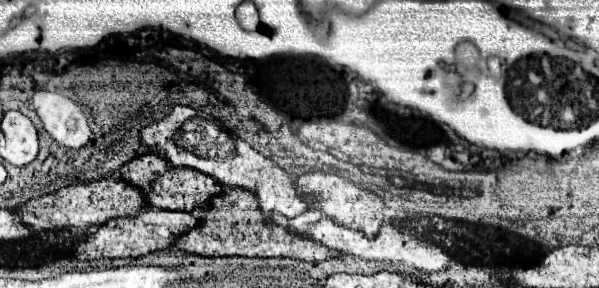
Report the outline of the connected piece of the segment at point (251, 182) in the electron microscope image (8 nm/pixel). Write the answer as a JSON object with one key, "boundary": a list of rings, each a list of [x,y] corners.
{"boundary":[[[174,106],[164,120],[146,126],[140,134],[142,142],[150,146],[152,152],[166,158],[172,166],[196,168],[198,172],[216,178],[224,186],[256,192],[262,212],[278,212],[286,218],[294,218],[316,206],[314,200],[296,192],[296,180],[286,170],[282,170],[274,160],[256,152],[248,142],[230,136],[230,132],[216,124],[216,120],[206,112],[190,106]]]}

